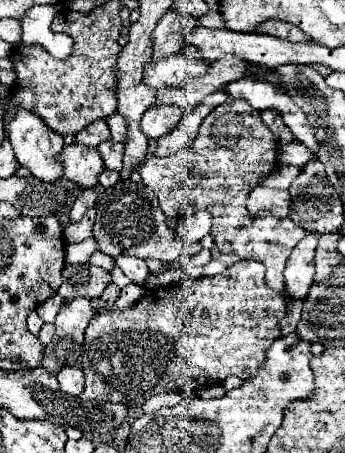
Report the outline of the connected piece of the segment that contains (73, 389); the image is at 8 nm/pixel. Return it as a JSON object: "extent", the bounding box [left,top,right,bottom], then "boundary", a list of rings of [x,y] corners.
{"extent":[58,367,84,397],"boundary":[[[66,367],[58,373],[60,391],[78,397],[84,391],[84,373],[78,367]]]}

